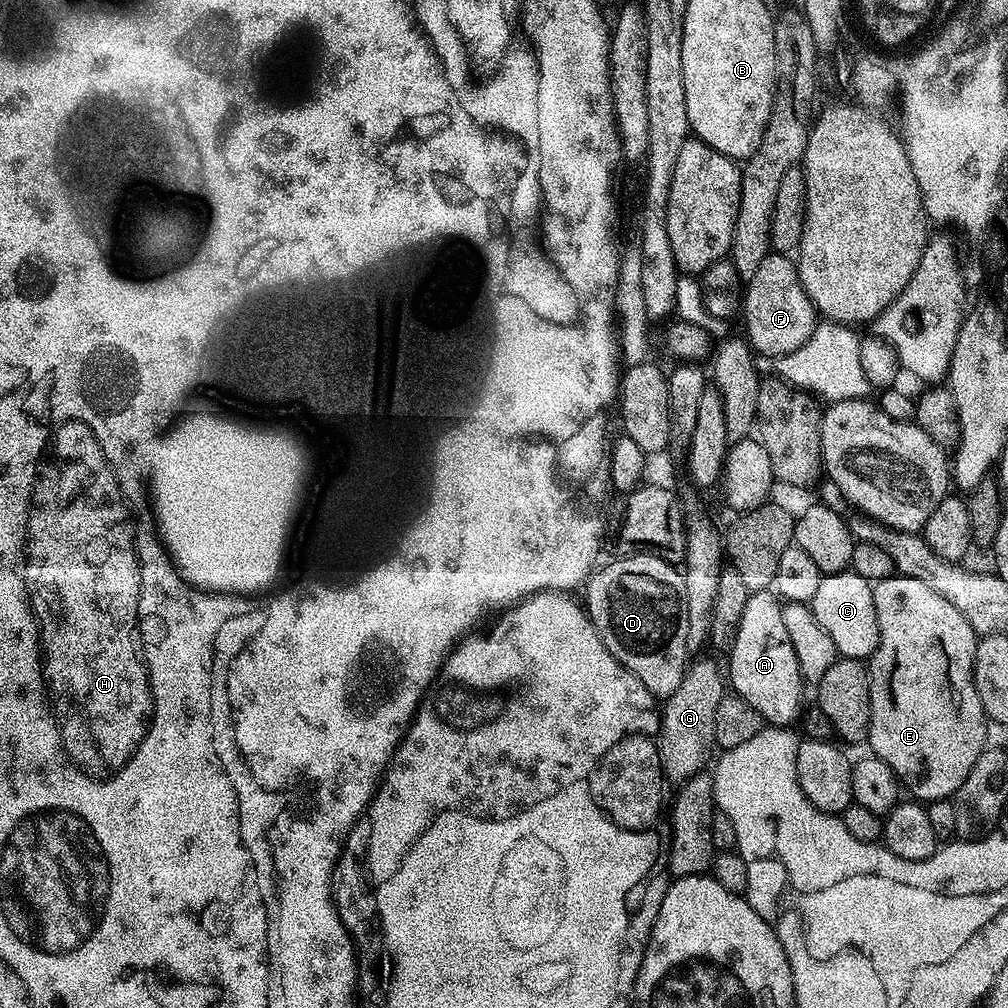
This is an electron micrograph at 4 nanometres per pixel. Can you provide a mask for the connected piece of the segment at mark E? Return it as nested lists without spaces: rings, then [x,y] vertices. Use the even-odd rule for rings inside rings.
[[[899,574],[882,578],[872,584],[872,593],[874,610],[878,614],[880,645],[866,664],[872,711],[867,739],[867,743],[872,744],[871,755],[886,762],[901,785],[916,795],[912,796],[917,801],[952,798],[986,749],[984,739],[988,724],[972,681],[978,634],[942,594],[930,590],[926,582],[918,582],[918,578]]]

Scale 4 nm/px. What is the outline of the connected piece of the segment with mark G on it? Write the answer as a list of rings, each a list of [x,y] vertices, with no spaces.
[[[702,660],[698,663],[695,661],[685,671],[674,694],[665,699],[660,734],[656,736],[657,752],[660,755],[661,770],[671,783],[673,780],[674,785],[684,784],[709,767],[716,748],[714,713],[725,694],[726,686],[721,671],[719,674],[714,663]]]

